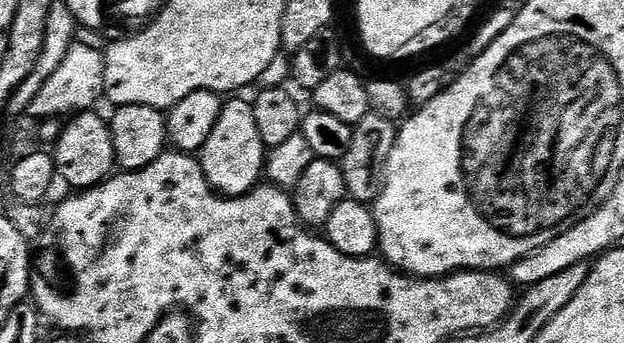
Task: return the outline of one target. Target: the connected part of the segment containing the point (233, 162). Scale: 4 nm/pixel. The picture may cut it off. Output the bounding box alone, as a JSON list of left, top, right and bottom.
[200,98,268,196]

